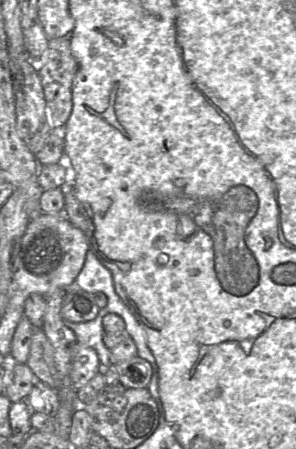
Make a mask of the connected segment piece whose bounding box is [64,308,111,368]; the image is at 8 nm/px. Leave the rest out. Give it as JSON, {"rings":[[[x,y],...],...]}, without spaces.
{"rings":[[[101,308],[97,316],[88,322],[75,323],[64,321],[65,325],[70,328],[75,336],[76,341],[94,349],[99,357],[101,367],[109,367],[110,364],[110,350],[106,347],[103,341],[103,326],[102,320],[104,314],[100,314]]]}

